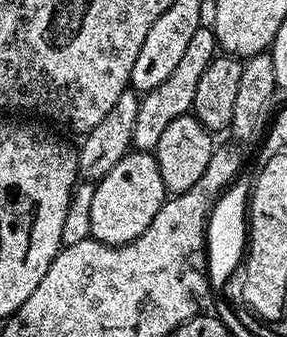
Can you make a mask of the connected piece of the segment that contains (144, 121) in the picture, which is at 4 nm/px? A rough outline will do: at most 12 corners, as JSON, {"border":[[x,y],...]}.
{"border":[[199,26],[176,72],[141,95],[134,150],[153,152],[164,128],[191,113],[200,76],[220,47]]}

